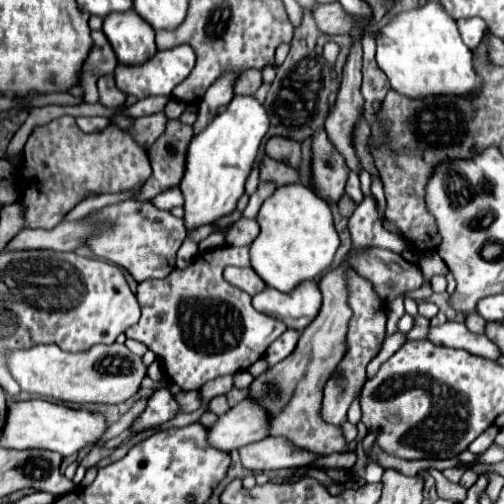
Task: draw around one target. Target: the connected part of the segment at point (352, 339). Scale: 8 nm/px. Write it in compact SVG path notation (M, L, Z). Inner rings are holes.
M353 268L345 270L347 276L347 294L349 294L349 306L353 310L353 316L349 320L349 332L347 332L347 352L343 360L337 364L335 372L325 384L323 392L323 420L329 424L341 424L347 420L347 410L353 404L353 400L359 396L365 380L367 380L367 364L379 354L381 344L385 340L385 324L387 324L387 304L381 300L381 296L375 292L373 284L359 276Z

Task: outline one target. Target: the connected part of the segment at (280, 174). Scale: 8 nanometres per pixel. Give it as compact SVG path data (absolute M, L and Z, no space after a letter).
M267 156L261 162L259 180L261 182L273 182L279 188L279 186L287 186L287 184L299 182L299 174L291 166L283 164L283 162L275 162L273 158Z

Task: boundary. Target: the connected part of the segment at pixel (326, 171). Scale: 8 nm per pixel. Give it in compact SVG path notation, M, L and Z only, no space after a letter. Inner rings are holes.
M319 130L313 140L313 176L315 190L331 200L339 200L345 192L349 168L343 156L327 140L325 130Z

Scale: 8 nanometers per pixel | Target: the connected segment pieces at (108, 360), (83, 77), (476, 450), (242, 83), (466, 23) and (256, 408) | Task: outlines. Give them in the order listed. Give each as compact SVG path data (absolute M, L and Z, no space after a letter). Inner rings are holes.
M117 342L97 344L85 352L65 352L57 344L35 344L27 350L7 350L5 364L23 392L79 404L119 404L139 390L147 374L141 356L131 354Z
M91 32L93 46L83 62L83 70L79 72L79 86L83 88L83 100L95 104L97 102L97 78L103 74L113 74L117 68L117 56L107 42L103 32Z
M493 424L491 428L487 428L487 432L483 432L479 438L475 438L475 442L469 444L469 452L473 452L473 454L483 454L483 452L489 448L489 444L495 440L497 432L499 432L499 428L497 428L495 424Z
M249 70L243 72L235 84L235 94L255 94L261 86L261 70Z
M465 18L465 20L457 20L457 26L459 26L459 32L461 32L463 42L471 50L477 48L477 44L483 38L483 28L485 28L483 20L479 20L479 18Z
M243 400L237 406L229 408L217 418L213 426L207 428L207 440L213 448L221 452L237 450L255 440L267 436L265 412L257 402Z

